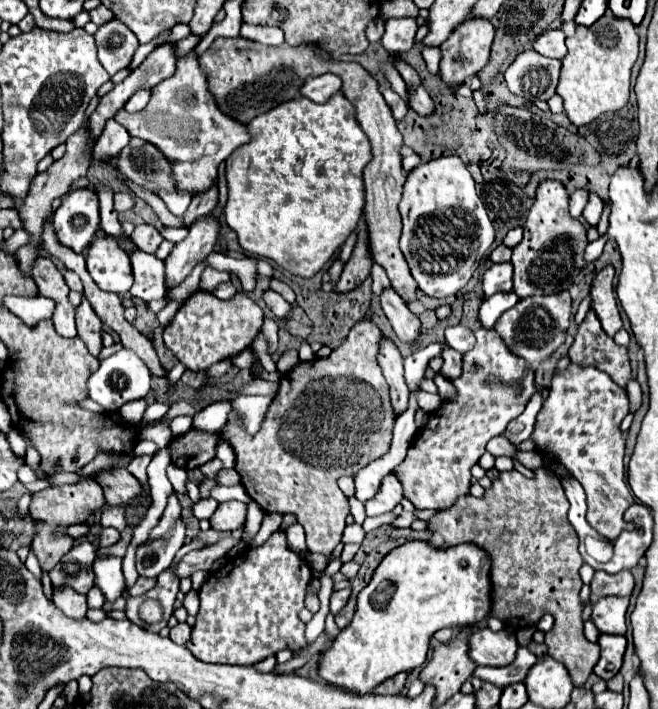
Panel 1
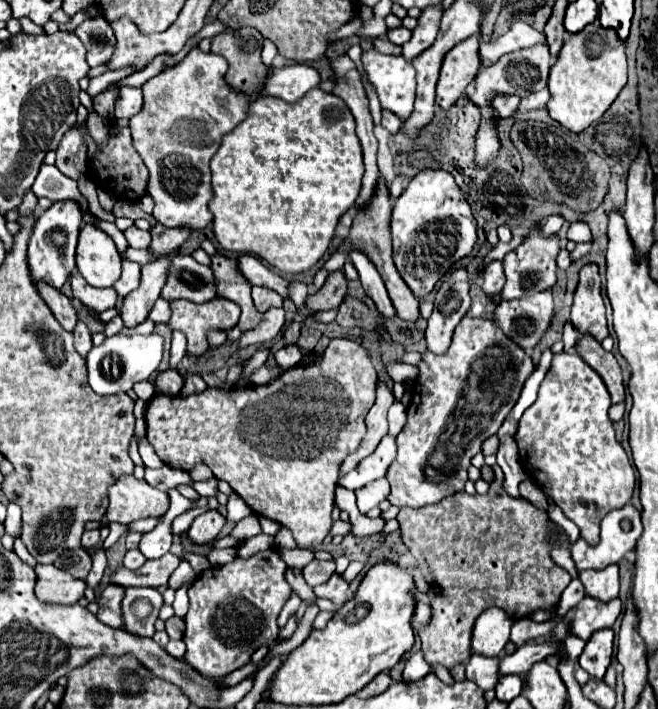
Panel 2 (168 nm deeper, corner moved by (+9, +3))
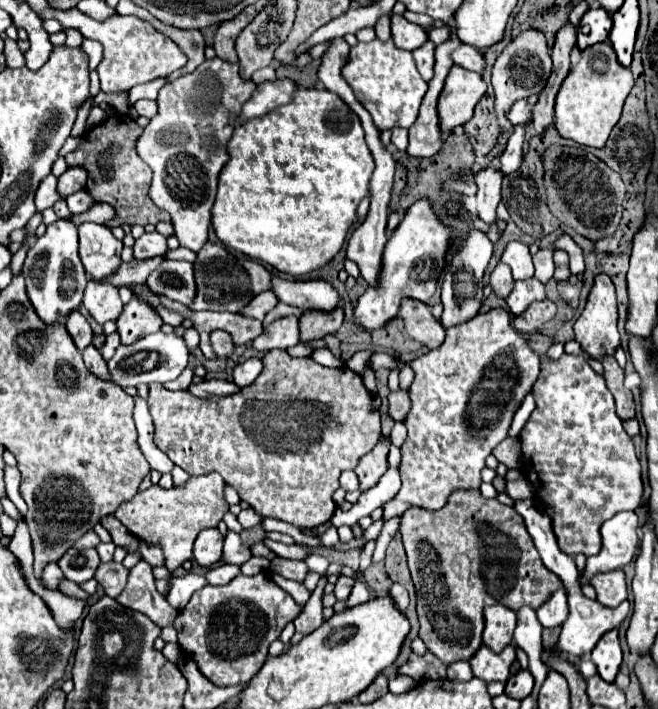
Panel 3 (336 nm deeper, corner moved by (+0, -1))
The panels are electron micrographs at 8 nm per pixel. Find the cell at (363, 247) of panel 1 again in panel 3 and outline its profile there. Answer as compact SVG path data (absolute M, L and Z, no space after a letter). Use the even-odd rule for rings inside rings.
M336 307L330 313L304 311L300 317L300 339L310 341L310 339L322 339L328 333L336 333L338 327L342 325L342 317L344 317L342 307Z

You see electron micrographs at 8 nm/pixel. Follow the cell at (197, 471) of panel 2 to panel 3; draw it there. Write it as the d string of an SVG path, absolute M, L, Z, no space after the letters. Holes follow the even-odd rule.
M218 473L191 476L186 483L186 493L178 493L182 489L162 489L160 485L152 485L146 491L136 493L130 501L122 503L116 509L116 519L136 537L146 543L160 543L166 555L166 569L174 571L178 565L192 557L192 543L196 535L206 527L216 527L222 515L228 511L228 503L222 497L224 479Z

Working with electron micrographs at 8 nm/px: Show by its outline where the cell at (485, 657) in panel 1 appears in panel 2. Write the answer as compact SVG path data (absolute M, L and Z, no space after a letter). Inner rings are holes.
M489 607L483 611L481 617L475 621L473 629L473 653L485 655L485 657L497 657L503 653L505 643L509 641L513 619L499 607Z

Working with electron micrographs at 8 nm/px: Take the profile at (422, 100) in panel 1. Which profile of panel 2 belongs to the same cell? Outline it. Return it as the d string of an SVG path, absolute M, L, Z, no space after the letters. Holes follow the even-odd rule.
M375 49L361 53L363 71L375 89L381 109L407 119L413 113L415 69L403 55L385 55Z

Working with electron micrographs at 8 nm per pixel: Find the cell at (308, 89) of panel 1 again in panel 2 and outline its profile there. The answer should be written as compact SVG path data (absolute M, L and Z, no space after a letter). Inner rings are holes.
M287 65L281 69L271 69L269 79L265 79L263 95L281 97L287 103L301 99L309 89L319 85L319 73L307 65Z

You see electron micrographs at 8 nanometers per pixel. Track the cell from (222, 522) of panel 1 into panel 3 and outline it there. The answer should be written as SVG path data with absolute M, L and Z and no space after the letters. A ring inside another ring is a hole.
M216 527L200 531L194 543L194 559L202 567L214 565L222 557L222 543L224 543L224 537Z

